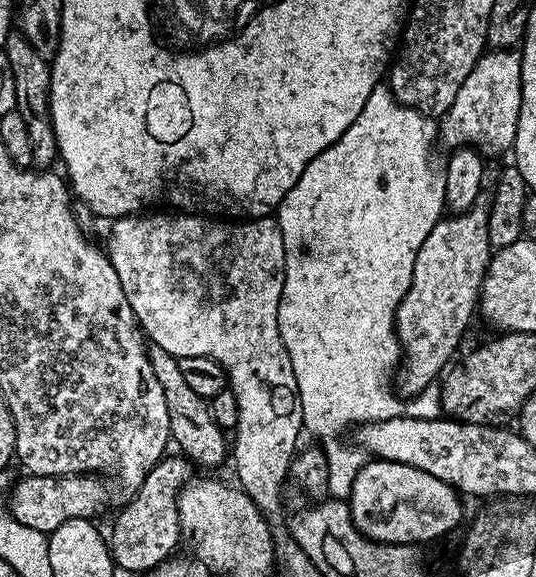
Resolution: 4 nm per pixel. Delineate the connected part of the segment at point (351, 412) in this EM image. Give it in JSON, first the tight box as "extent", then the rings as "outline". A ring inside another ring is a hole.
{"extent":[277,85,447,501],"outline":[[[380,85],[369,93],[369,101],[365,101],[365,109],[357,113],[357,121],[341,133],[341,137],[329,149],[317,153],[309,165],[305,165],[305,173],[297,177],[297,185],[289,189],[286,197],[279,202],[277,218],[281,237],[285,241],[285,285],[283,296],[277,309],[277,325],[281,333],[281,341],[289,353],[289,361],[293,361],[293,377],[297,377],[297,389],[301,397],[301,409],[303,410],[303,425],[308,432],[319,435],[318,442],[327,454],[329,465],[329,489],[328,496],[335,501],[343,501],[350,496],[351,486],[355,480],[355,474],[363,468],[365,455],[358,446],[350,442],[339,443],[339,431],[346,427],[354,428],[364,423],[376,423],[382,419],[392,419],[404,414],[414,419],[438,419],[441,415],[439,406],[439,387],[432,385],[424,389],[420,395],[408,398],[407,407],[403,407],[404,400],[393,390],[393,380],[397,375],[397,368],[401,362],[401,348],[399,339],[395,336],[395,311],[401,305],[409,285],[413,281],[413,261],[417,261],[417,249],[421,249],[421,241],[429,237],[433,225],[444,218],[447,202],[445,201],[445,177],[443,167],[435,160],[435,139],[437,143],[437,123],[432,116],[422,115],[411,107],[401,105],[395,100],[390,86]]]}

